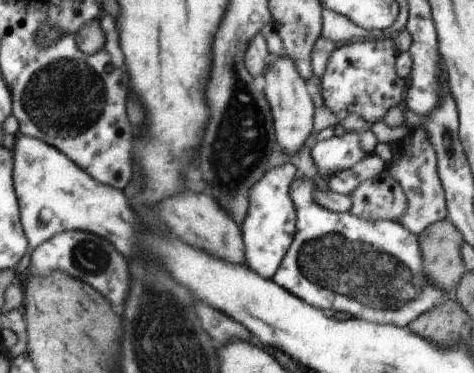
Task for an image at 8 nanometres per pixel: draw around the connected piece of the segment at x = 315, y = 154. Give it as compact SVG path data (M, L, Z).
M343 131L343 135L315 141L309 147L309 159L317 167L317 179L321 181L329 181L331 175L355 167L365 157L367 153L361 149L359 133L353 131Z

